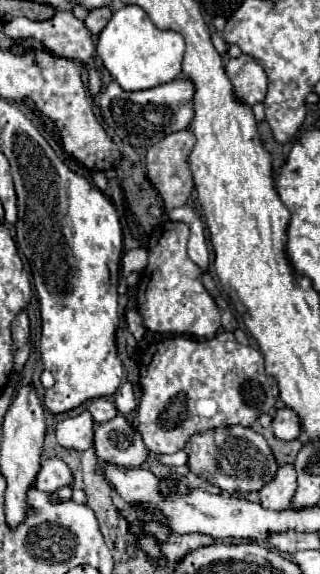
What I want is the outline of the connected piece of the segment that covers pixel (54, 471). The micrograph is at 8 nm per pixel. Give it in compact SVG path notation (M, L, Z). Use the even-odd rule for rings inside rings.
M45 458L35 488L41 492L55 492L63 486L73 486L73 474L69 466L59 458Z

